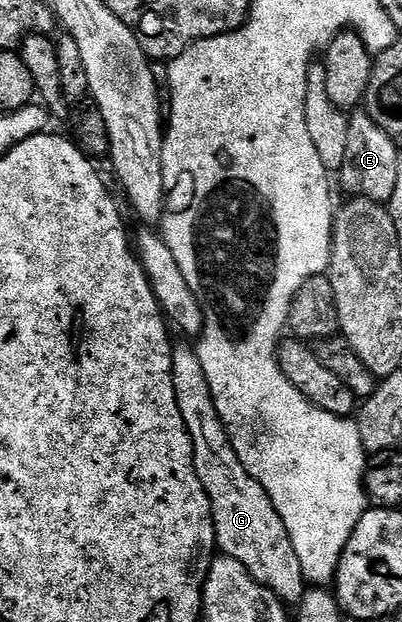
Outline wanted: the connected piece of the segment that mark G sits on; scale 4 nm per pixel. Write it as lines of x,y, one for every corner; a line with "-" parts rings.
178,344
174,348
173,382
183,423
187,423
191,435
195,475
199,475
203,491
207,491
207,499
211,499
218,550
224,556
239,559
249,574
286,606
300,606
307,582
303,567
299,567
299,555
295,555
295,547
291,547
291,535
287,535
287,527
283,527
283,519
279,519
279,511
275,511
275,503
271,503
267,491
263,491
247,467
239,463
235,447
231,447
231,439
223,427
223,419
219,419
219,411
215,411
215,399
211,397
203,363
199,363
199,355
192,344

